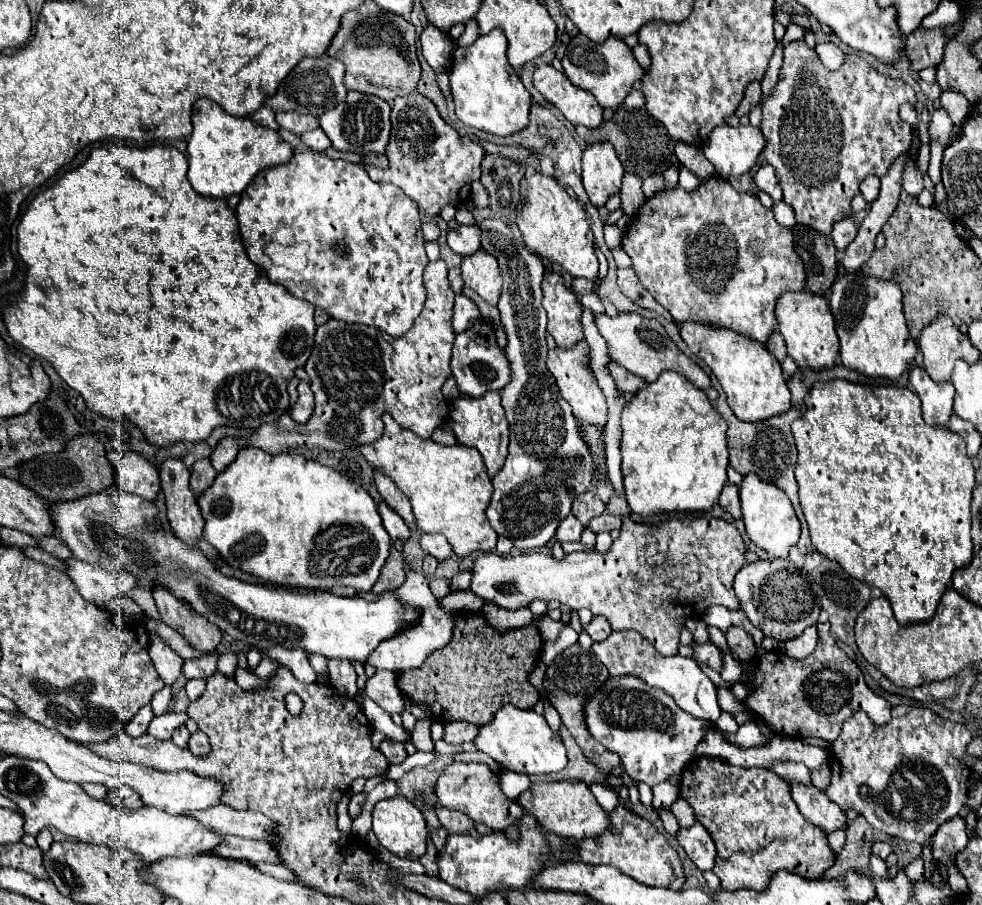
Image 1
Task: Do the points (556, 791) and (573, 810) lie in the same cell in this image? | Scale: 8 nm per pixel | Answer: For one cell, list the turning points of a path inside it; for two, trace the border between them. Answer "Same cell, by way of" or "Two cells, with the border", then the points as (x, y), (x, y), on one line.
Same cell, by way of (567, 801)

